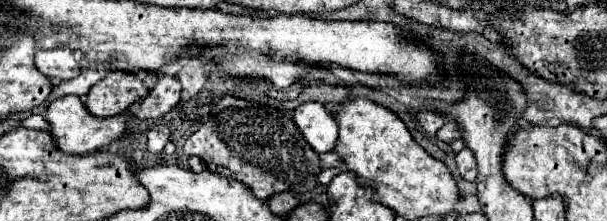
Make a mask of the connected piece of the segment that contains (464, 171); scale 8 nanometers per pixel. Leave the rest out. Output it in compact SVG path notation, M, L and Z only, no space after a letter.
M464 148L460 154L456 154L456 164L458 164L458 172L462 174L464 180L468 180L468 182L476 180L478 170L476 170L476 158L474 158L472 150Z

